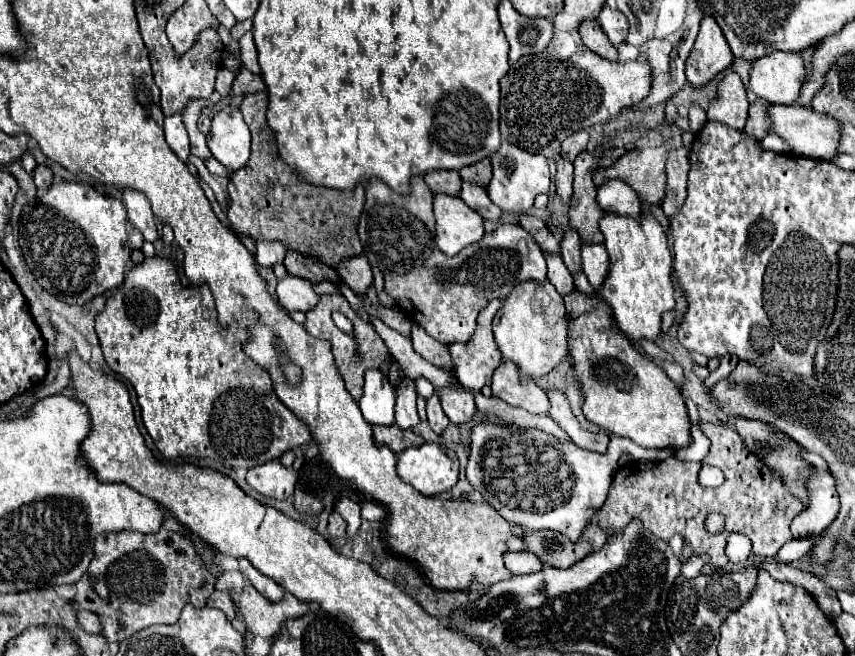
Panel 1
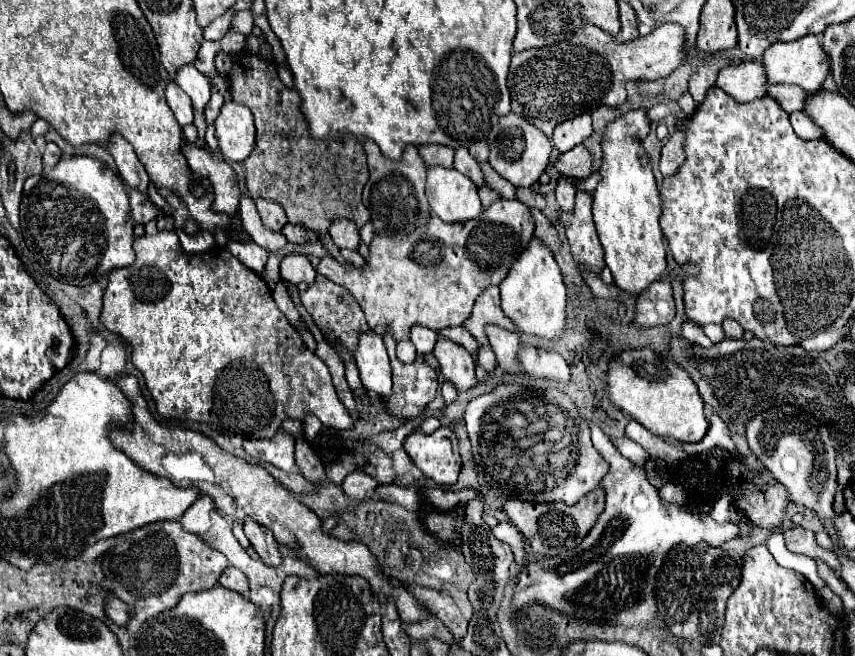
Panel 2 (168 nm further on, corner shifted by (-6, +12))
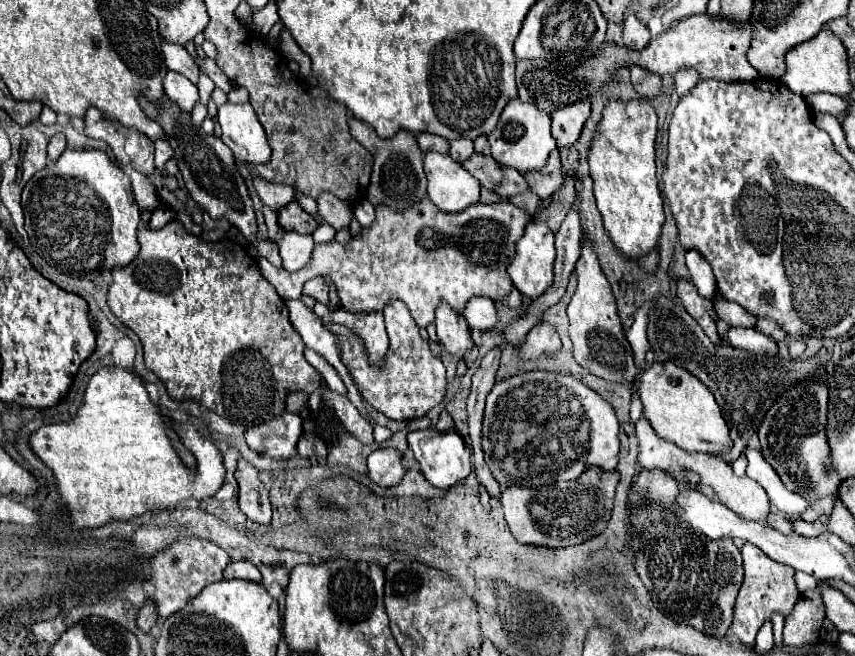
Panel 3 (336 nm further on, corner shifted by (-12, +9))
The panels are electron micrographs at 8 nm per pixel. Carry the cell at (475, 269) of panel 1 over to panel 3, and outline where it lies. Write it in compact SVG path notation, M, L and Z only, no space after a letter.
M422 198L420 202L412 204L400 214L396 214L386 204L378 204L374 222L368 228L362 228L358 238L352 238L346 244L340 244L336 240L328 244L316 244L308 266L304 266L302 270L290 274L282 268L272 266L266 258L258 258L258 266L264 278L276 288L276 292L284 300L300 298L302 284L312 276L328 276L334 282L336 292L346 310L354 310L354 312L384 310L390 298L400 298L402 302L406 302L416 324L420 328L426 328L430 322L434 322L434 310L440 298L446 300L460 316L463 316L464 306L470 298L476 296L487 296L492 300L506 298L510 290L504 290L504 270L514 258L516 242L522 238L528 220L530 216L510 202L496 202L496 204L476 202L466 210L452 212L452 214L438 210L428 198Z

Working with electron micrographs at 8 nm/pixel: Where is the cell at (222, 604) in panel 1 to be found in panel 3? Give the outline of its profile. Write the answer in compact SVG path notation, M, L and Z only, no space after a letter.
M238 560L238 562L230 562L224 570L224 578L232 580L232 578L244 578L244 580L252 580L252 582L260 582L260 570L248 562L248 560Z

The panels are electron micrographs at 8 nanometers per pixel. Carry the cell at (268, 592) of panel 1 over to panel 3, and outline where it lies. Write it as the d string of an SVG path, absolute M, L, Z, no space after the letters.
M238 458L238 468L236 468L236 480L238 480L238 504L240 510L252 520L260 524L270 524L272 510L270 510L270 500L268 500L268 488L266 484L258 478L260 470L254 468L248 460Z

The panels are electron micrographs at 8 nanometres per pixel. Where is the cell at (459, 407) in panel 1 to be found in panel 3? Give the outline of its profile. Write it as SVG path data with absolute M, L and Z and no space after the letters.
M440 302L436 310L436 334L438 334L438 342L448 352L460 358L466 358L468 350L474 346L466 318L456 314L446 302Z

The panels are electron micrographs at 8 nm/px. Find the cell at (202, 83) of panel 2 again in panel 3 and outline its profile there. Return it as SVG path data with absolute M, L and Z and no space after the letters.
M162 40L162 54L164 62L170 70L184 74L190 82L198 82L198 64L196 60L188 54L188 50L180 44L172 44L168 40Z

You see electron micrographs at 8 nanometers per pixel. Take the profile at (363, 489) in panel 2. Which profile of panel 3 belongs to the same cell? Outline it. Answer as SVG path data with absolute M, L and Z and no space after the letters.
M378 448L368 456L368 476L380 486L394 486L398 484L404 474L406 466L402 466L404 454L396 448Z

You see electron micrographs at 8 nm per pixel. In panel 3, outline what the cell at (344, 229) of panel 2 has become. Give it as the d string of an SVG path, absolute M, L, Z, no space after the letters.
M322 192L318 198L318 214L324 222L328 222L334 230L346 228L350 224L352 218L352 208L350 204L342 202L338 196L330 194L330 192Z

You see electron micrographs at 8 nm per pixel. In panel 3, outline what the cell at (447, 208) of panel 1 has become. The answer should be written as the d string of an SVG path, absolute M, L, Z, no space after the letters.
M426 152L424 172L428 178L428 198L444 212L458 212L480 198L480 182L448 154Z

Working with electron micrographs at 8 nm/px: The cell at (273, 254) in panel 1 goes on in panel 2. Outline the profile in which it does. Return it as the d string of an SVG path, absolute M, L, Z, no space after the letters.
M256 201L256 207L258 207L264 227L268 227L270 231L280 233L282 227L288 223L284 209L280 205L276 205L274 201Z

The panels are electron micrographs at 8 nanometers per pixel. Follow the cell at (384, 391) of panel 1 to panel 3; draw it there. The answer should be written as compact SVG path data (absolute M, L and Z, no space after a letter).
M316 303L313 312L322 318L322 322L340 322L346 328L354 330L366 344L366 352L372 364L382 362L388 350L388 336L384 330L382 312L350 312L350 310L330 311L321 303Z

